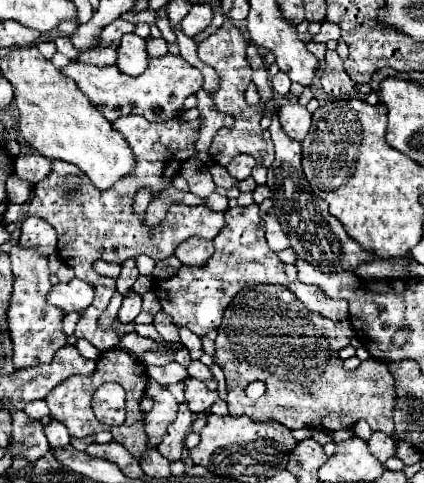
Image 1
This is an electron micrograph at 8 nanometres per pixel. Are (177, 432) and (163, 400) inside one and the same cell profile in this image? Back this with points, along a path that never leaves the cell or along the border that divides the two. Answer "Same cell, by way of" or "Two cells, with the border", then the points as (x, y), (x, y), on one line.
Two cells, with the border (157, 447), (162, 442), (164, 435), (167, 433), (167, 428), (176, 420), (179, 404)

